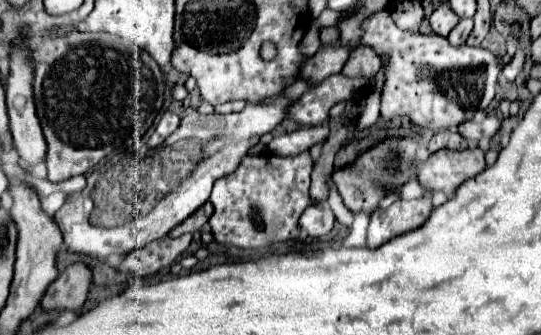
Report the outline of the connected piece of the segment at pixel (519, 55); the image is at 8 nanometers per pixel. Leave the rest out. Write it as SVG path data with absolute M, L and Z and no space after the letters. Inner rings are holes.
M519 48L519 50L515 52L513 60L503 68L505 78L507 78L507 80L511 80L511 82L515 82L515 80L517 80L517 76L523 72L523 64L525 64L525 60L523 60L523 50Z

